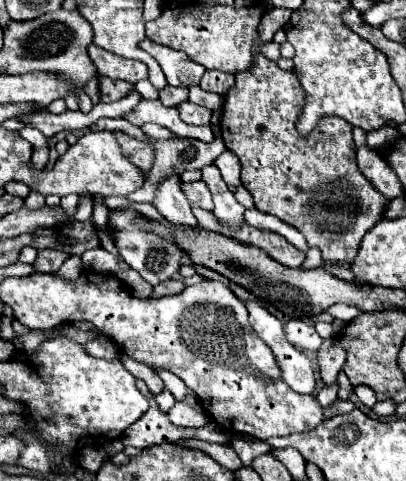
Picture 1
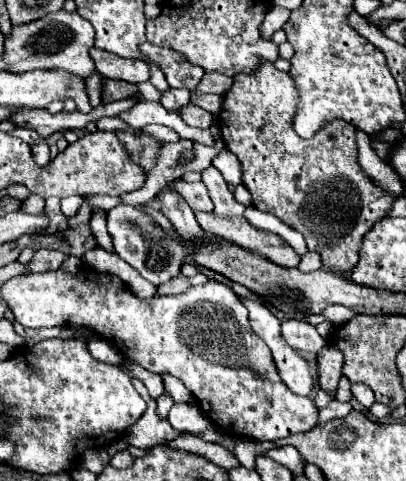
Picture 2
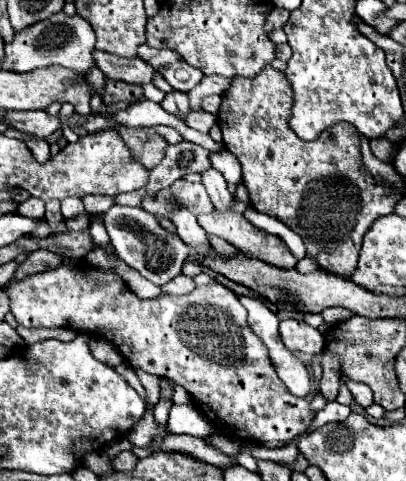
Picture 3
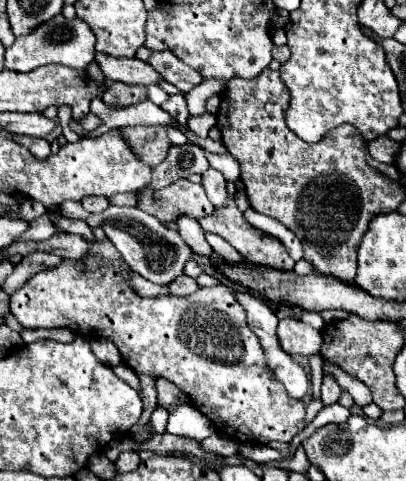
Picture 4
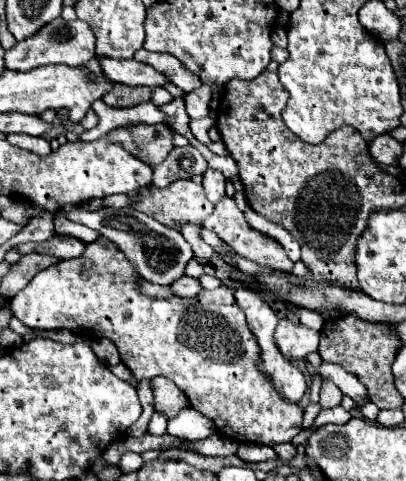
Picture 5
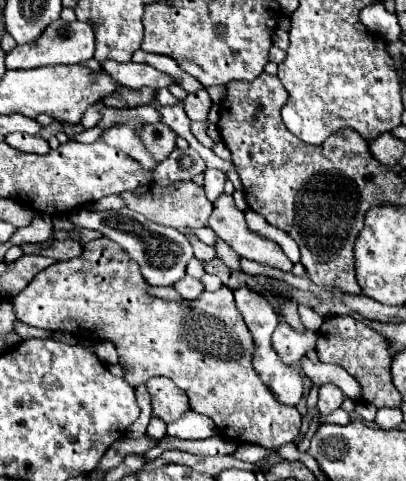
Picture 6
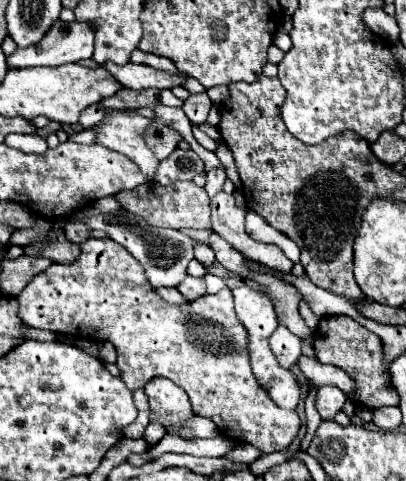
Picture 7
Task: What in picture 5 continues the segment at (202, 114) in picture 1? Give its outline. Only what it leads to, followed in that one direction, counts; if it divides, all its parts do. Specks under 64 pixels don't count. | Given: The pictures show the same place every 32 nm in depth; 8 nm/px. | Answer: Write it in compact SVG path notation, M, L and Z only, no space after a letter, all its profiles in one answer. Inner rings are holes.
M210 116L206 118L200 118L200 120L192 120L190 122L190 130L192 134L202 142L202 144L210 144L210 138L208 138L208 128L214 124L214 120Z

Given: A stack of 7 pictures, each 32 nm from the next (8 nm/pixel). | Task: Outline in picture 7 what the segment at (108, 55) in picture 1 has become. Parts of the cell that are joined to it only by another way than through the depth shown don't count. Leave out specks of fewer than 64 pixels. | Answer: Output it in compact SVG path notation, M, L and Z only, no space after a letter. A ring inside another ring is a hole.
M104 64L106 70L126 88L132 88L132 90L146 90L146 88L158 88L158 90L164 90L164 88L174 88L174 86L182 86L186 76L182 74L172 74L172 72L160 72L156 68L150 68L150 66L142 66L142 64L124 64L124 66L118 66L118 64Z

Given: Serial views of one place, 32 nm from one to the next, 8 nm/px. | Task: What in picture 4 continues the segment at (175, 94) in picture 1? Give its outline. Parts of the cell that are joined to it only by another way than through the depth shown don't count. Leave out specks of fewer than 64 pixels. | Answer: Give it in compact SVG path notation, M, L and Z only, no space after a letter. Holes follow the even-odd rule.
M184 94L170 96L168 102L162 104L162 108L164 108L164 112L168 112L168 114L176 120L176 124L178 124L180 130L186 128L186 122L188 122L188 116L190 116L190 114L188 114L188 110L186 110L186 98L184 98Z

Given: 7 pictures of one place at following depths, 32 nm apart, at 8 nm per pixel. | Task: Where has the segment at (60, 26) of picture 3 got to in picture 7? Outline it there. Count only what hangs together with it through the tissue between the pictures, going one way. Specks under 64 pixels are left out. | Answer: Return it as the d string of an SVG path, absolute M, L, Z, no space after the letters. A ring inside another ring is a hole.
M58 20L38 46L16 50L8 58L10 68L28 66L58 66L78 62L82 58L92 58L94 32L88 24L62 22Z

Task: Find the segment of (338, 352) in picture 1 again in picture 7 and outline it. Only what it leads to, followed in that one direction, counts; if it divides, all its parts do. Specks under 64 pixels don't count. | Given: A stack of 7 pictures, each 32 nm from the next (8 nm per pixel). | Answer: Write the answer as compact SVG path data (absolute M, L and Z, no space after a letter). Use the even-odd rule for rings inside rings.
M320 386L316 392L316 410L322 420L332 420L344 406L346 394L336 386Z

